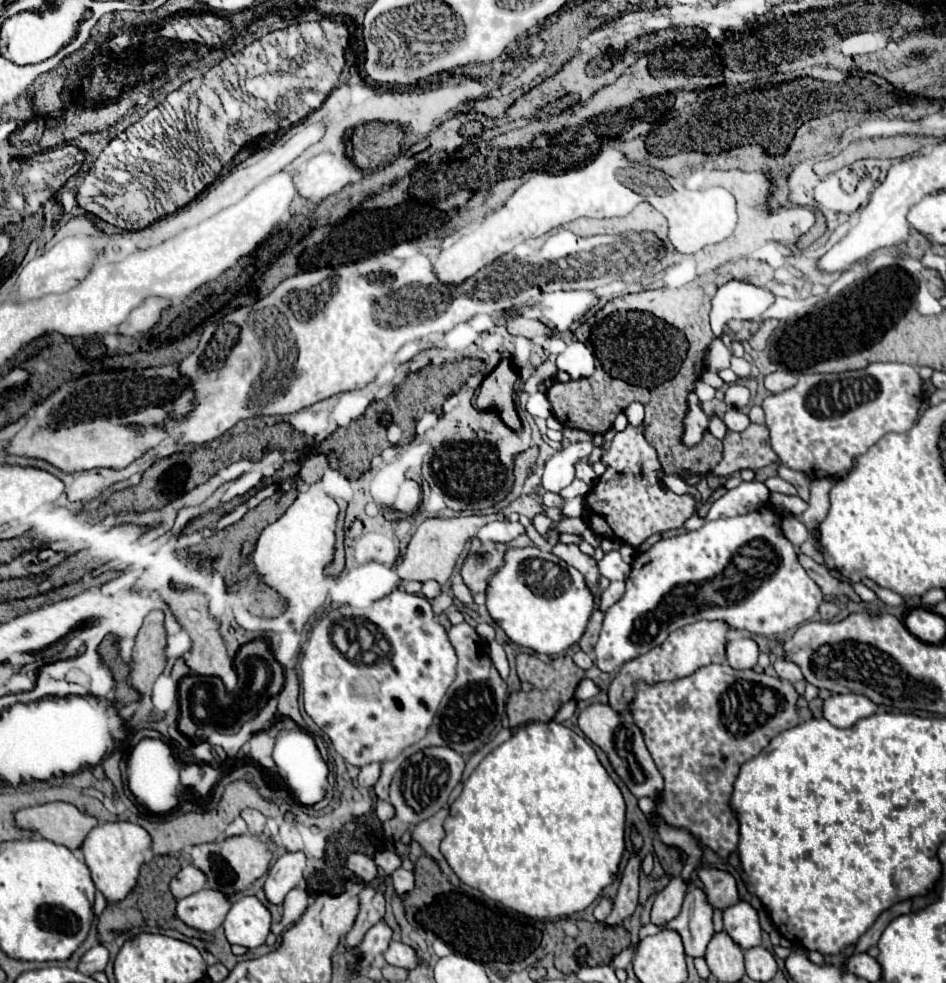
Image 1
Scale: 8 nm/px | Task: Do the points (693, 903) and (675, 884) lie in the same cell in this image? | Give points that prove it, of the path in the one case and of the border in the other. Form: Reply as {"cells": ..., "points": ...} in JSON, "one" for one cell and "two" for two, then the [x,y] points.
{"cells":"two","points":[[650,923],[661,926],[673,921],[674,917],[679,915],[679,910],[682,908],[687,890]]}

